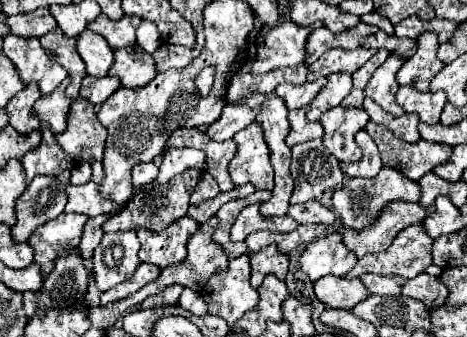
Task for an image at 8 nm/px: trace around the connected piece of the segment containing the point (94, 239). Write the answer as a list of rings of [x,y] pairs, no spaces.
[[[99,215],[99,217],[91,217],[85,225],[85,231],[83,231],[83,239],[81,239],[81,245],[79,245],[79,255],[85,259],[85,261],[91,261],[93,259],[93,251],[95,247],[99,245],[101,237],[103,237],[103,231],[101,231],[101,225],[105,223],[105,219],[109,219],[109,215]]]

